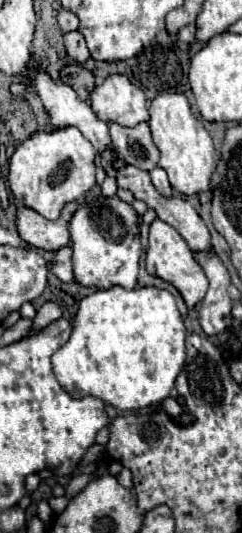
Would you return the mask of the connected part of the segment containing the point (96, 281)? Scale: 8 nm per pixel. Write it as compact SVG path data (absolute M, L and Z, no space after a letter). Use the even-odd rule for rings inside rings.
M99 196L91 202L79 204L69 222L71 250L73 250L73 274L81 286L111 288L115 284L131 290L137 284L137 256L141 258L139 216L131 204L117 196Z

